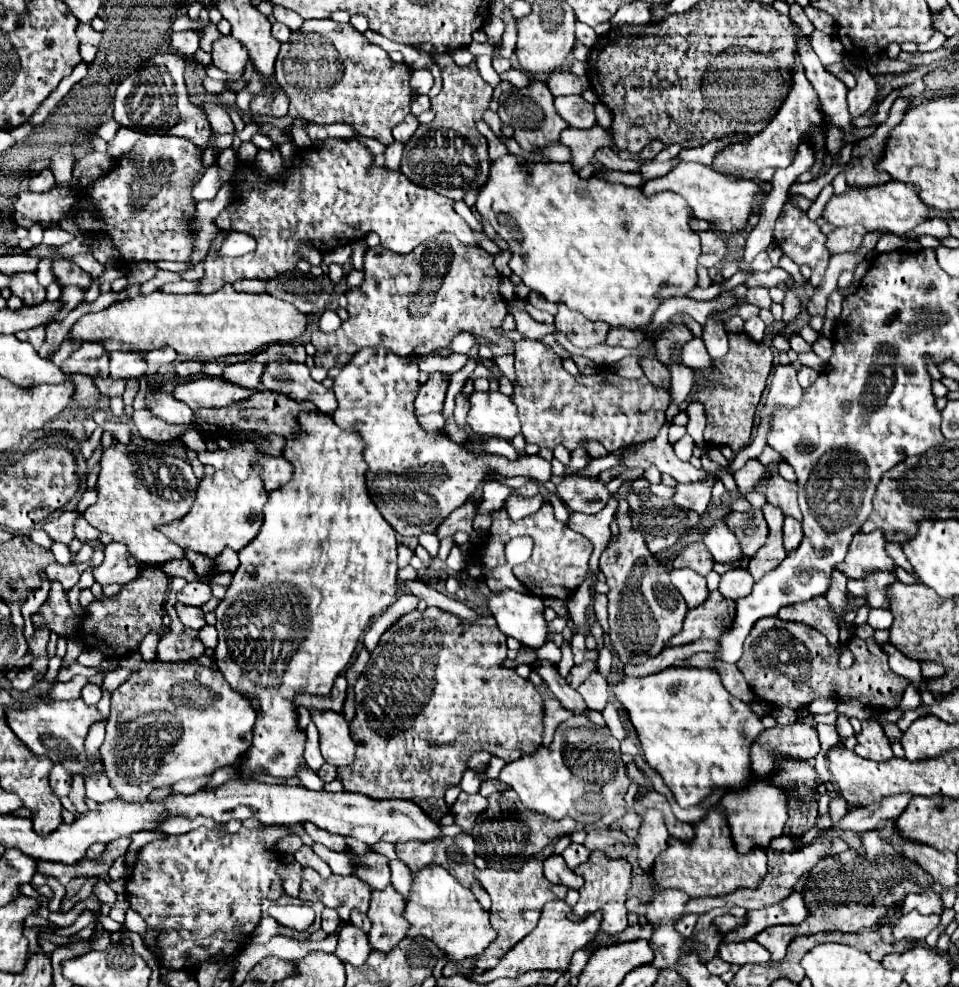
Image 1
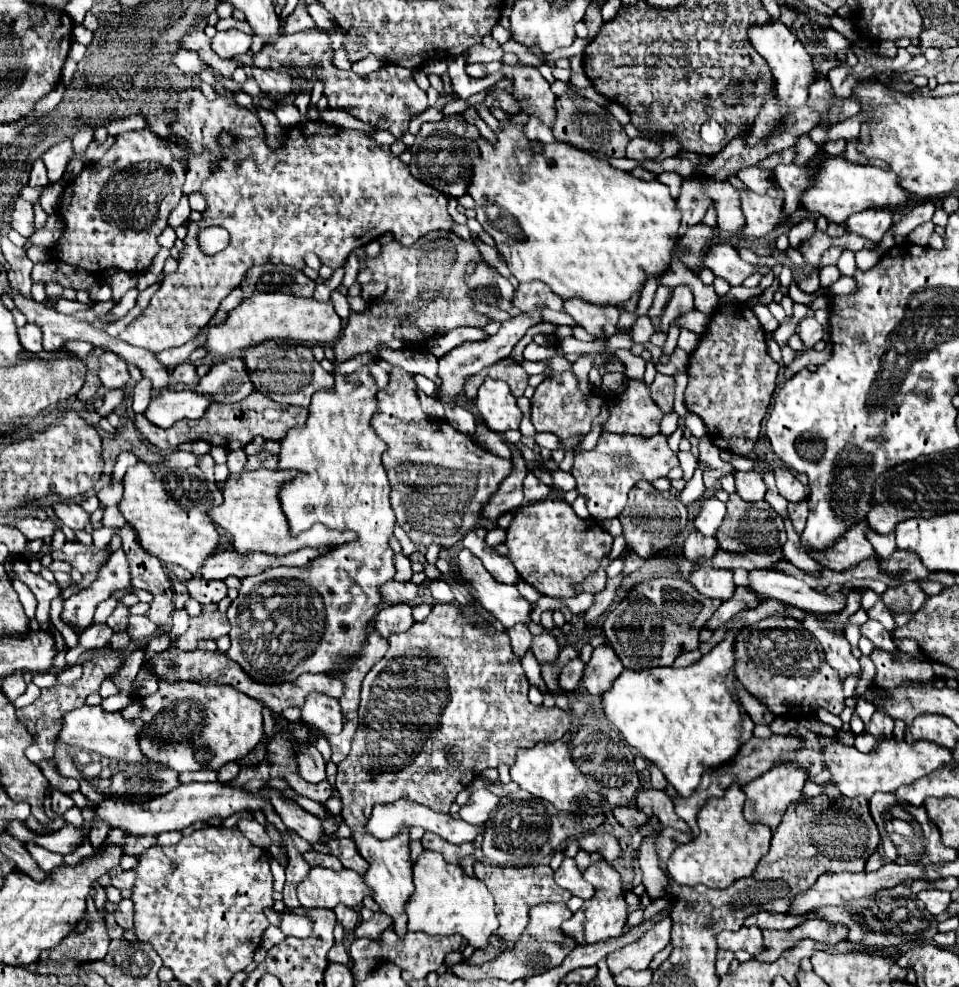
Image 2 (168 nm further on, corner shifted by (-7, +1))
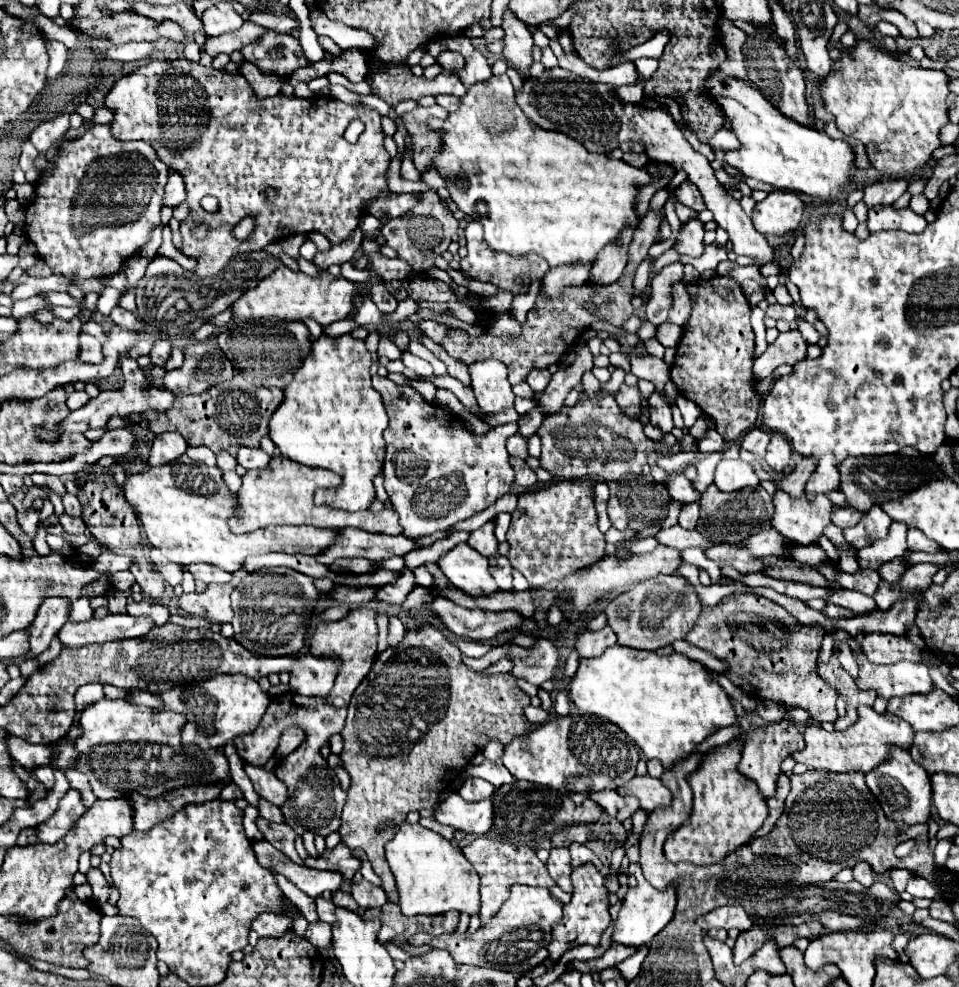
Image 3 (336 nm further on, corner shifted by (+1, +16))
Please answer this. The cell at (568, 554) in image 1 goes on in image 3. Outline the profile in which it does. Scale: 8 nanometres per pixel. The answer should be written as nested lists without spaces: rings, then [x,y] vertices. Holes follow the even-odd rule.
[[[562,480],[518,496],[518,506],[512,512],[512,522],[506,534],[510,544],[508,560],[526,576],[530,586],[546,586],[548,582],[560,580],[602,558],[606,540],[598,528],[592,484],[594,482],[572,484]]]

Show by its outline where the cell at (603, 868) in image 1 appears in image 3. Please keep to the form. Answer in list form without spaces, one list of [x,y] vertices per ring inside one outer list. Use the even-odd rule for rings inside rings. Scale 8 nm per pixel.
[[[582,864],[582,866],[574,868],[572,884],[574,884],[574,892],[572,892],[572,900],[568,904],[564,904],[564,918],[560,924],[556,924],[552,928],[552,942],[548,946],[548,952],[554,962],[572,946],[580,946],[580,944],[596,946],[600,942],[602,932],[612,922],[606,878],[596,870],[594,864]]]

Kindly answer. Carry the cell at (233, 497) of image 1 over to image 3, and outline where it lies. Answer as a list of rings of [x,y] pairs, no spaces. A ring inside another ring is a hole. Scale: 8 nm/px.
[[[279,455],[272,457],[266,468],[248,470],[242,476],[242,486],[238,490],[238,516],[228,520],[232,532],[237,534],[266,528],[270,524],[294,524],[294,526],[318,526],[318,528],[344,528],[354,526],[366,532],[380,534],[400,534],[398,514],[394,510],[384,510],[380,514],[372,512],[344,512],[326,506],[314,506],[312,494],[318,486],[338,486],[340,476],[326,468],[312,468],[292,462],[289,458]],[[264,522],[264,524],[262,524]]]

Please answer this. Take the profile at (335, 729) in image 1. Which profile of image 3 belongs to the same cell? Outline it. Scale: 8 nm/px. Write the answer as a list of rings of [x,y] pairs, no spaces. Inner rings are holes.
[[[312,654],[298,656],[298,660],[302,660],[302,664],[290,672],[290,690],[302,696],[316,696],[326,700],[338,666],[328,658],[316,658]]]

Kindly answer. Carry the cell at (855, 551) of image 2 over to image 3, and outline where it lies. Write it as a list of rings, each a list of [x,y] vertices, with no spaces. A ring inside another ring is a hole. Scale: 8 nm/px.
[[[776,492],[774,508],[774,528],[782,536],[806,546],[818,542],[824,528],[832,522],[830,514],[834,504],[828,496],[816,496],[814,504],[808,504],[806,496],[790,500],[790,496],[784,496],[784,492]]]

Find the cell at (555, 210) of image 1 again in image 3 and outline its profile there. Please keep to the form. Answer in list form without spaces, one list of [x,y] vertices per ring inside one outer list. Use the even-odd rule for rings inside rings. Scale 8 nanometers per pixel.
[[[506,74],[492,76],[486,84],[476,84],[462,98],[460,110],[446,120],[428,120],[430,128],[446,132],[444,146],[434,158],[440,176],[448,180],[446,188],[456,206],[478,220],[484,228],[488,246],[510,256],[538,254],[550,268],[592,264],[598,252],[616,242],[626,230],[636,232],[640,218],[636,214],[638,192],[652,182],[646,170],[638,170],[624,160],[606,154],[592,154],[580,142],[562,132],[548,132],[532,124],[516,104],[516,92]]]

